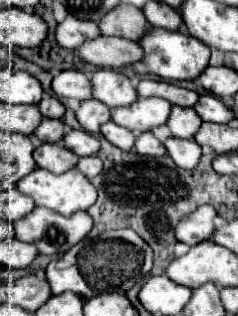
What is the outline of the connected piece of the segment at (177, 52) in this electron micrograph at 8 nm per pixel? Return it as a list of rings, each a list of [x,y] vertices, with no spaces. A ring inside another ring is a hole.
[[[148,28],[144,36],[138,40],[144,48],[144,64],[148,66],[150,74],[156,74],[164,80],[194,80],[210,60],[210,48],[204,46],[194,36],[180,30],[164,30],[164,28]]]

